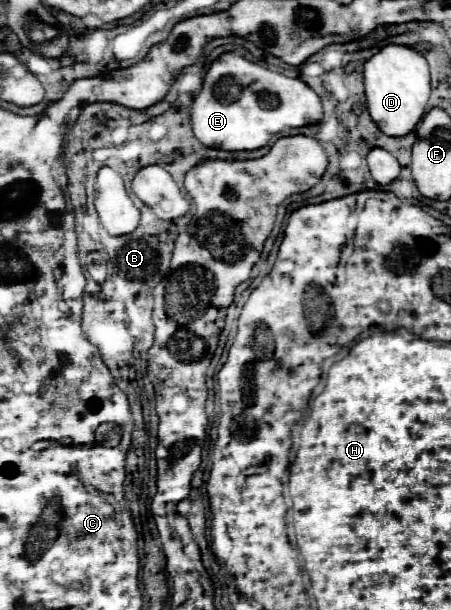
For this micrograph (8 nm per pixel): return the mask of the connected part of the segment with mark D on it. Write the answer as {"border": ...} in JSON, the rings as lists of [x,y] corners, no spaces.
{"border":[[[388,44],[378,54],[374,54],[364,66],[364,86],[366,86],[366,106],[374,124],[386,136],[406,136],[410,134],[426,112],[426,102],[430,98],[430,72],[424,56],[408,46]]]}

